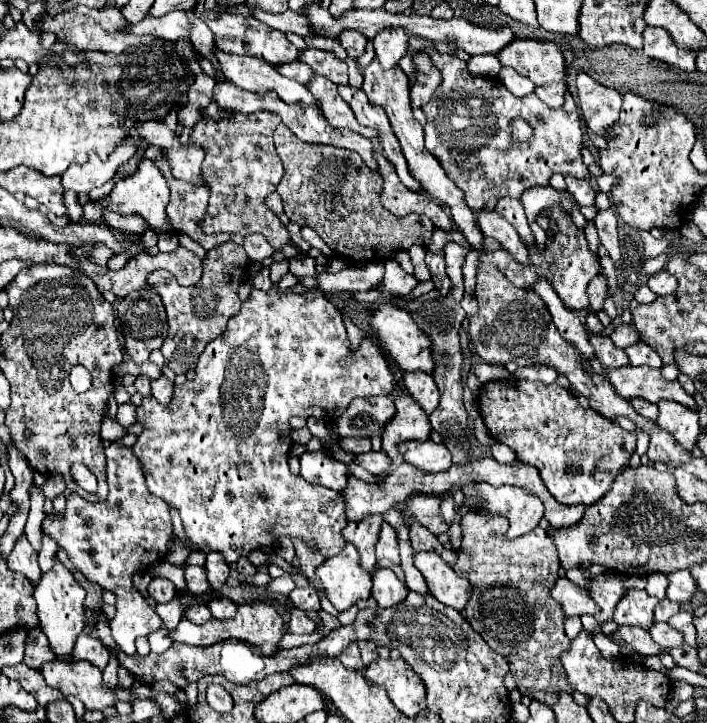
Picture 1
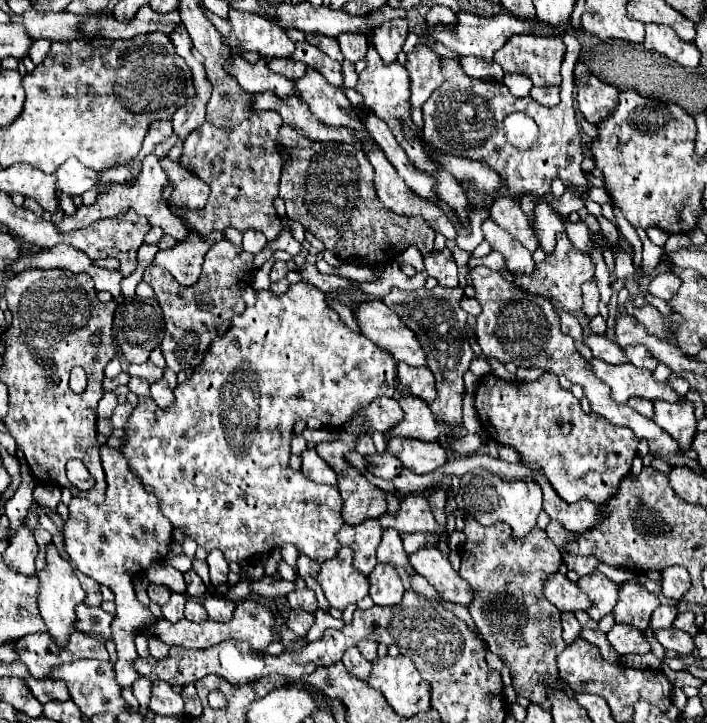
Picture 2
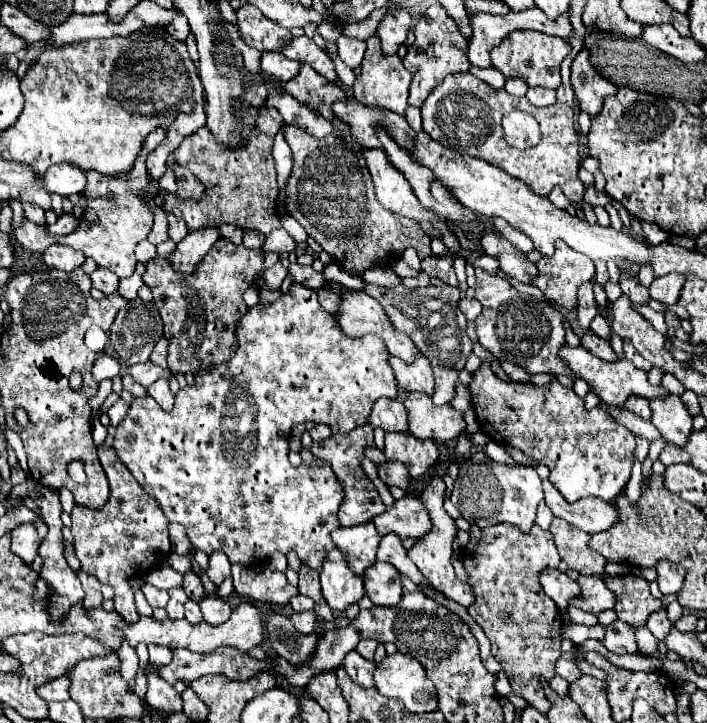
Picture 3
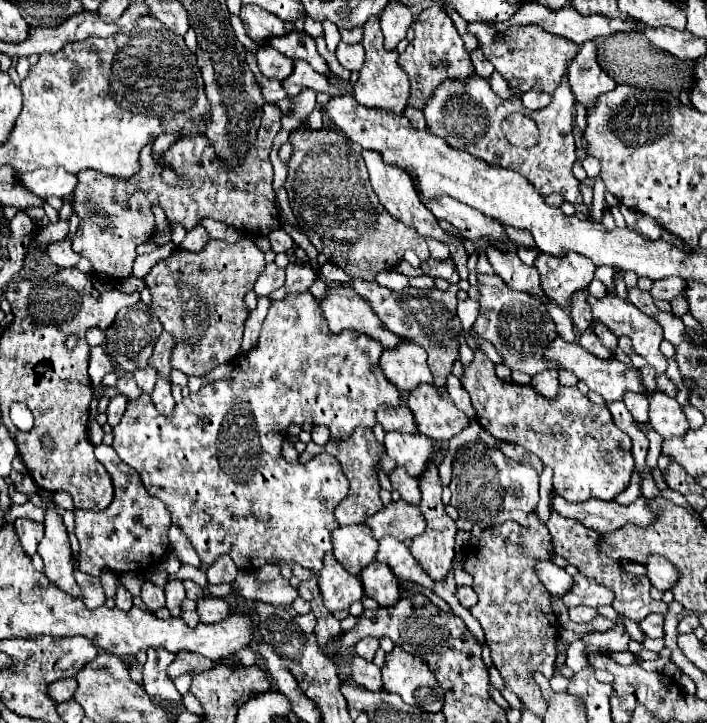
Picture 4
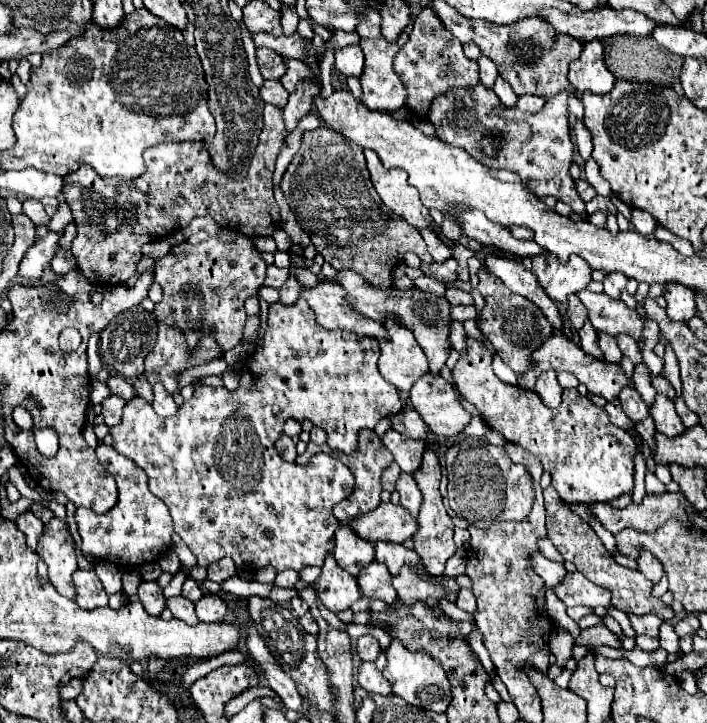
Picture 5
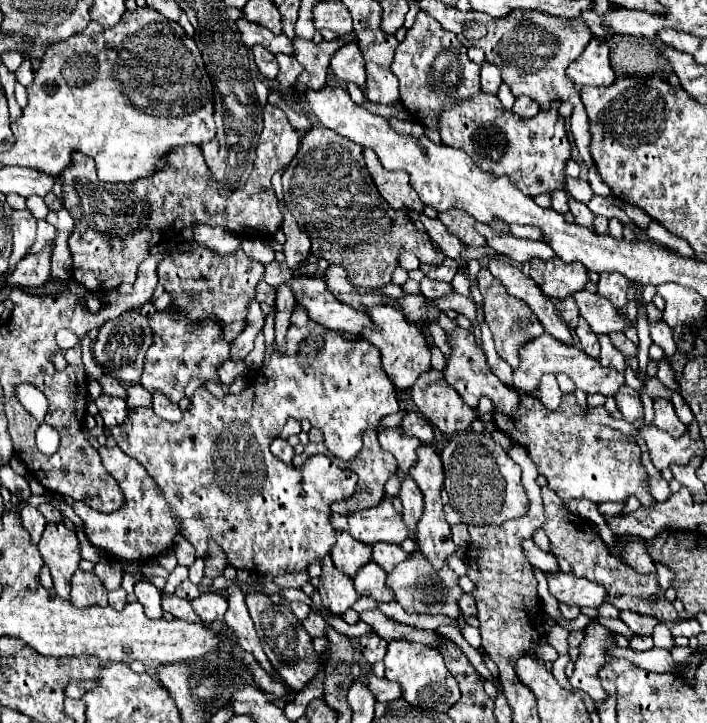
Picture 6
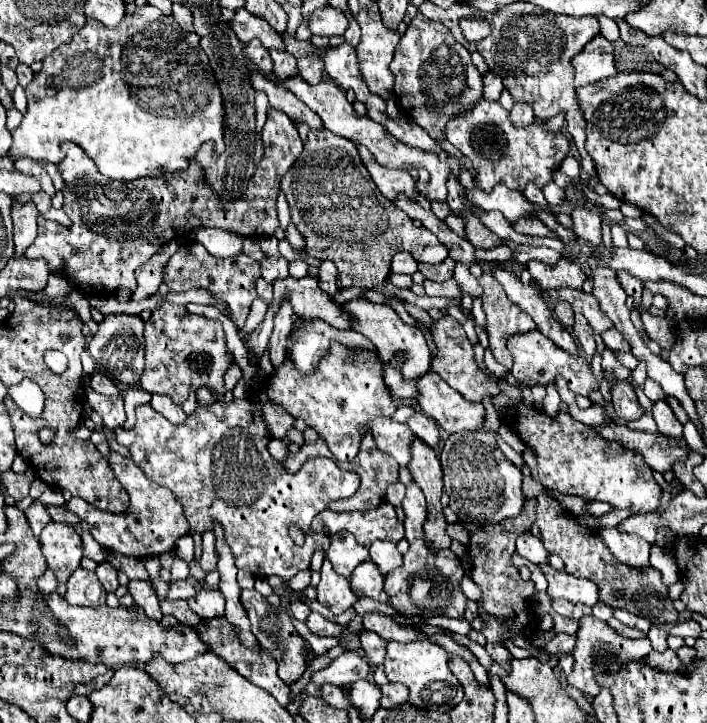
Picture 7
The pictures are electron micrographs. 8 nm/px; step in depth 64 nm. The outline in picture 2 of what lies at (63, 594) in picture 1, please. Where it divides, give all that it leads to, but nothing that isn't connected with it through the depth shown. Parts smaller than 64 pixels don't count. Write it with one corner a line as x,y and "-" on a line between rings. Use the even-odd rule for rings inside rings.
54,542
46,544
46,568
38,572
38,578
40,578
40,592
38,592
40,614
48,626
48,632
56,640
56,644
64,644
64,640
68,640
68,636
74,632
74,628
72,628
72,624
76,620
74,608
76,608
76,604
80,604
86,598
86,592
82,590
80,580
76,578
72,566
56,550

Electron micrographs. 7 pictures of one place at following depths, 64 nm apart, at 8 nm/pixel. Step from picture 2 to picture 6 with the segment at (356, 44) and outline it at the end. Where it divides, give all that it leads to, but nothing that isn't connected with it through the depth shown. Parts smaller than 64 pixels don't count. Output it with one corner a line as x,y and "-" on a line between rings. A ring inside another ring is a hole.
352,42
344,44
340,50
334,52
334,56
330,60
330,70
344,84
354,82
362,90
362,94
366,98
366,90
364,90
364,82
366,82
364,60
362,60
360,48
356,44
352,44

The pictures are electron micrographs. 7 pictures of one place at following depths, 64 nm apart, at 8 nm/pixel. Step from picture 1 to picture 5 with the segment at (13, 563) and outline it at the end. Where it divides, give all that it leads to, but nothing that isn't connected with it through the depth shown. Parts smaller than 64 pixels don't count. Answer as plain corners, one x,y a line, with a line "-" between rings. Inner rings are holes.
26,510
24,514
18,516
16,524
18,524
18,528
26,534
28,548
34,550
36,544
38,544
38,540
40,540
40,536
42,536
42,532
44,532
44,522
42,522
32,510

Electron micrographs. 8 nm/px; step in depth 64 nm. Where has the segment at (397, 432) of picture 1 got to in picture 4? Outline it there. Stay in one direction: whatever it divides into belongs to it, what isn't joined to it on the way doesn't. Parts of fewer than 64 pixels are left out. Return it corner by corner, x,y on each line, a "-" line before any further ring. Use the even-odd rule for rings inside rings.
418,384
410,390
408,406
414,412
420,434
434,440
450,440
470,424
468,416
454,406
446,388

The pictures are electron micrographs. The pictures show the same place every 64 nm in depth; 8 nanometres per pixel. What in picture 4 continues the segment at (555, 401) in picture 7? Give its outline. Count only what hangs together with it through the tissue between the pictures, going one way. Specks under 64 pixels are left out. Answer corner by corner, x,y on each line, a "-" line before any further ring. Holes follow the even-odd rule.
544,370
536,376
532,376
532,382
530,386
542,394
546,400
556,400
558,396
558,390
560,390
560,384
558,384
558,372
556,370

